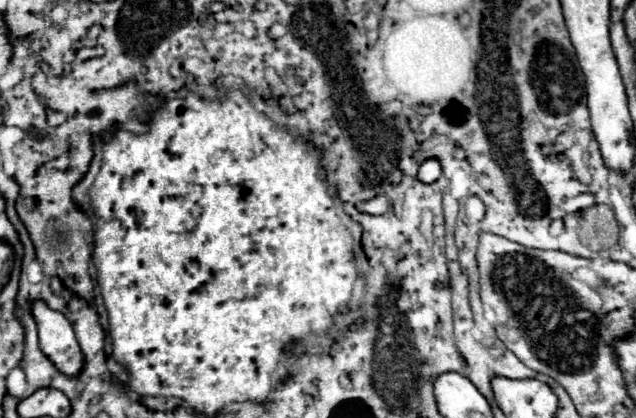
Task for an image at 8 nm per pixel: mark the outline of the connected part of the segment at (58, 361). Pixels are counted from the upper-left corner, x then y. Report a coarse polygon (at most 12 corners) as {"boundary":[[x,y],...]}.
{"boundary":[[34,302],[39,347],[66,378],[84,366],[64,314]]}

